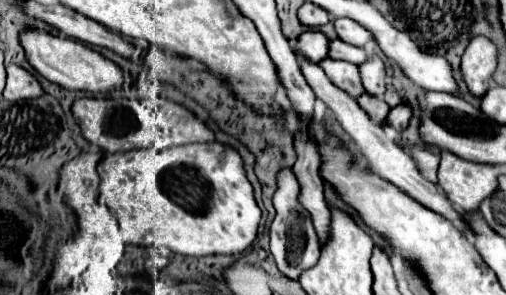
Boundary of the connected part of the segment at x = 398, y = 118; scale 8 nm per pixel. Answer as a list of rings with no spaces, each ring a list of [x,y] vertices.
[[[400,103],[400,105],[396,105],[396,107],[390,111],[390,115],[388,115],[388,119],[386,119],[386,125],[388,125],[388,127],[394,127],[396,131],[402,131],[402,129],[408,127],[410,117],[412,117],[412,107],[410,107],[408,103]]]

